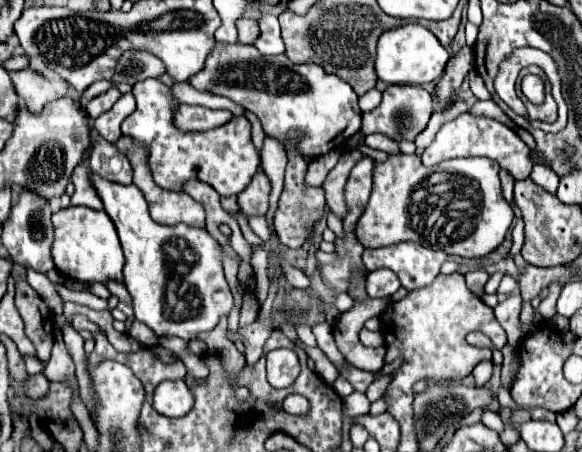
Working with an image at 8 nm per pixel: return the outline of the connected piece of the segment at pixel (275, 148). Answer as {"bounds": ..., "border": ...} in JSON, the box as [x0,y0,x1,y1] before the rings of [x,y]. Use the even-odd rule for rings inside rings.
{"bounds":[262,134,286,237],"border":[[[266,134],[264,144],[262,144],[262,168],[266,170],[266,174],[272,178],[272,196],[270,196],[270,210],[266,214],[273,236],[276,237],[276,231],[272,226],[272,216],[282,192],[282,182],[284,182],[284,168],[286,168],[286,152],[280,140],[272,138]]]}

